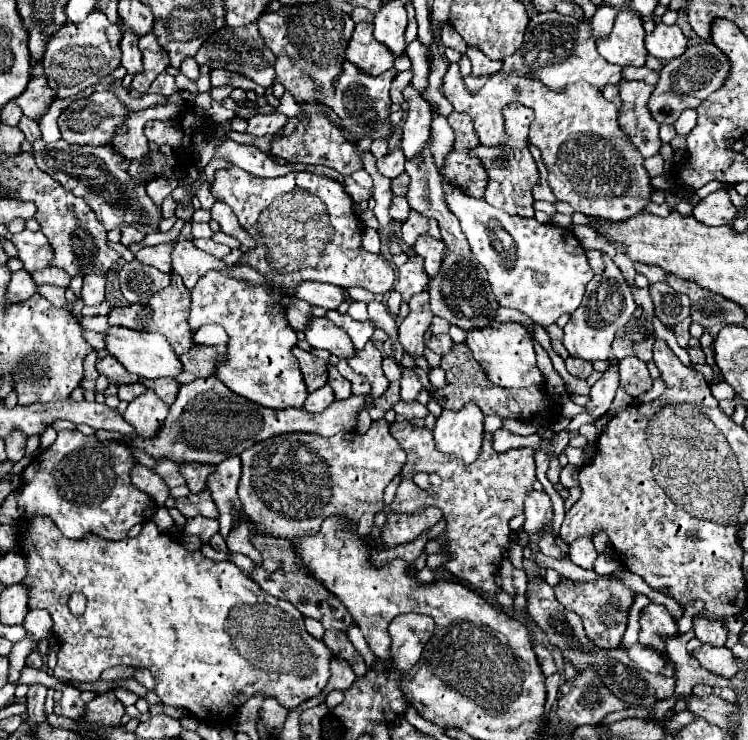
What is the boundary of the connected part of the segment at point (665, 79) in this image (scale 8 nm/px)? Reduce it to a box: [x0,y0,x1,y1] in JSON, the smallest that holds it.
[649,42,729,124]

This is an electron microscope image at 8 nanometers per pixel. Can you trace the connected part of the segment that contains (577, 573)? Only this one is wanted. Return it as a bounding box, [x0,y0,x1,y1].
[535,551,599,581]

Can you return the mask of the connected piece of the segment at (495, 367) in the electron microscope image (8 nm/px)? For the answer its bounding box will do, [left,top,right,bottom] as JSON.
[465,322,543,388]

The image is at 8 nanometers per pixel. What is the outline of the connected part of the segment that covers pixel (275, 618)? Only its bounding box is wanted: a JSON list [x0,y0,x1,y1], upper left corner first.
[19,516,333,724]

